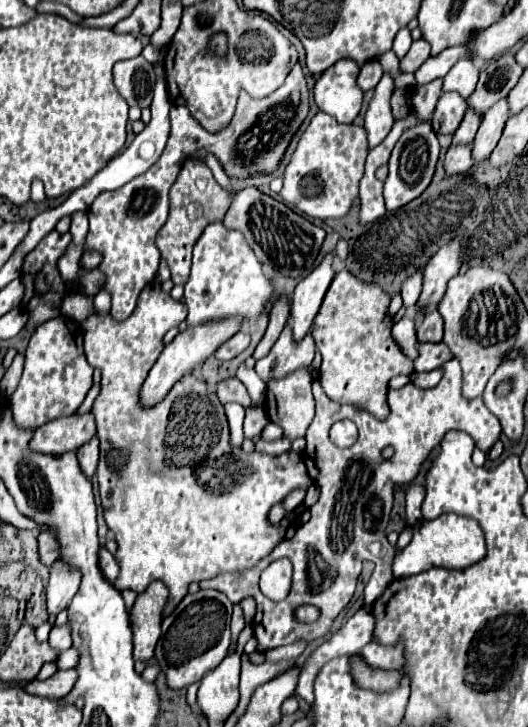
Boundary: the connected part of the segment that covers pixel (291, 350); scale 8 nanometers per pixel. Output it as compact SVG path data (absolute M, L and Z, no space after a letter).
M287 324L277 344L271 348L271 352L265 358L257 360L255 372L265 384L277 378L285 378L287 374L293 374L299 368L309 370L309 374L315 378L317 372L313 370L313 356L315 356L315 344L313 344L311 334L307 334L307 338L297 344L293 342L291 330Z

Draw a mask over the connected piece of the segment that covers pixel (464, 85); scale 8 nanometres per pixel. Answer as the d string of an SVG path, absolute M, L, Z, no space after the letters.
M461 58L445 76L443 80L443 90L445 92L459 92L463 98L469 98L469 94L473 92L475 84L479 78L479 70L471 60Z

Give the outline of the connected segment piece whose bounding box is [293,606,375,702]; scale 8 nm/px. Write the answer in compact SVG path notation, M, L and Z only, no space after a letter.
M363 606L361 610L357 610L349 618L349 622L335 632L335 636L331 636L327 642L323 642L311 652L311 656L299 668L299 680L293 694L301 696L307 702L313 702L313 680L319 674L319 670L329 660L357 654L365 644L371 642L373 626L375 622L371 616L371 608Z

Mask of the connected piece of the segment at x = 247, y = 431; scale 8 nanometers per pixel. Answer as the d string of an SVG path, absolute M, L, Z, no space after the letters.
M263 408L247 410L247 416L245 416L243 423L245 438L255 438L265 428L267 422L269 422L269 418L267 418L267 414L265 414Z

